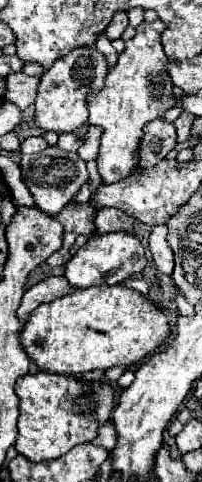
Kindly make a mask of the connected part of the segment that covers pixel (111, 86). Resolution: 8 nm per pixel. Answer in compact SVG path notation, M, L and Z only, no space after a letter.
M162 19L142 21L136 27L136 35L126 41L126 49L110 69L104 87L90 97L90 123L104 129L100 139L100 155L96 161L102 183L116 183L130 175L130 171L138 165L136 149L142 139L142 127L148 121L162 117L166 109L174 107L172 81L164 69L168 57L160 45L160 35L164 29L166 23Z

